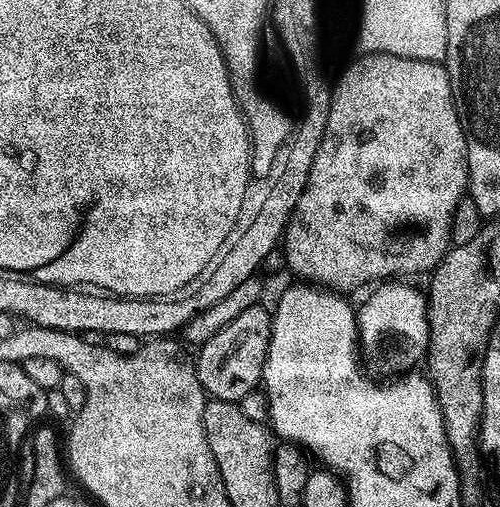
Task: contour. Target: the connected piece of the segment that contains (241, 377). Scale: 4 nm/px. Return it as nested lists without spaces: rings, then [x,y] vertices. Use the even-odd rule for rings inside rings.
[[[256,305],[245,309],[241,317],[229,321],[221,333],[209,337],[194,356],[195,372],[201,381],[203,390],[211,399],[220,399],[238,403],[245,393],[256,390],[262,384],[263,370],[267,360],[267,350],[271,340],[272,312]],[[199,355],[199,356],[198,356]]]

